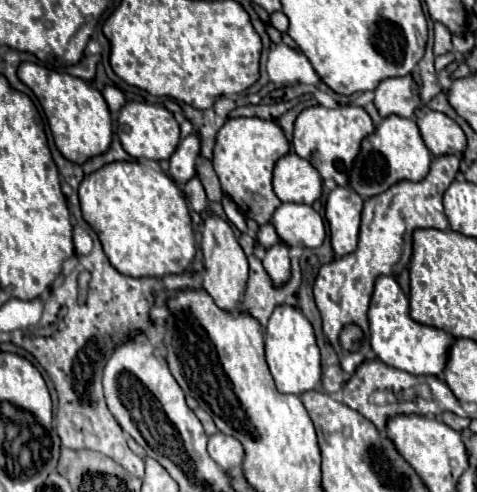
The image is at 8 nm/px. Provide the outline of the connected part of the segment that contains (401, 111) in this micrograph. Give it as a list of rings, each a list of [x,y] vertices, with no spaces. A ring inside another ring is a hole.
[[[404,76],[404,78],[384,80],[374,90],[374,106],[378,108],[382,118],[390,114],[412,118],[420,106],[420,102],[412,94],[412,78]]]

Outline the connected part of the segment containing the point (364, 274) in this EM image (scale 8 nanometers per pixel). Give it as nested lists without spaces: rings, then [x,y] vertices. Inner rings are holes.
[[[436,156],[430,164],[430,172],[420,182],[402,180],[390,186],[386,192],[372,196],[364,202],[362,210],[362,226],[360,226],[360,240],[358,248],[342,258],[334,258],[332,262],[320,266],[318,276],[314,280],[314,298],[316,306],[322,314],[324,336],[332,344],[338,364],[344,372],[354,374],[356,368],[366,360],[370,352],[370,334],[368,334],[368,304],[374,288],[374,280],[380,274],[398,274],[402,268],[408,266],[412,256],[412,232],[416,228],[436,228],[446,230],[448,218],[444,214],[442,196],[446,188],[452,184],[458,172],[458,158],[456,156]],[[356,324],[364,332],[364,342],[358,352],[342,350],[338,336],[344,326]]]

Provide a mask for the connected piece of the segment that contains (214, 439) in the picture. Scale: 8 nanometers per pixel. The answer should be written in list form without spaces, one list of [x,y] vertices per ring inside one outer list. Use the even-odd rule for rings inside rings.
[[[216,432],[208,438],[208,454],[226,472],[232,472],[234,468],[242,466],[244,460],[242,444],[234,440],[234,436],[226,436],[222,432]]]

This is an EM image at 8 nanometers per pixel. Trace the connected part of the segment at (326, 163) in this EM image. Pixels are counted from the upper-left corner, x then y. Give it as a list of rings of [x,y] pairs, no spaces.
[[[312,106],[304,108],[296,122],[294,122],[294,152],[308,160],[320,176],[334,178],[340,186],[348,186],[348,166],[354,162],[360,142],[374,132],[374,124],[364,108],[360,106],[338,106],[338,108],[324,108],[324,106]]]

